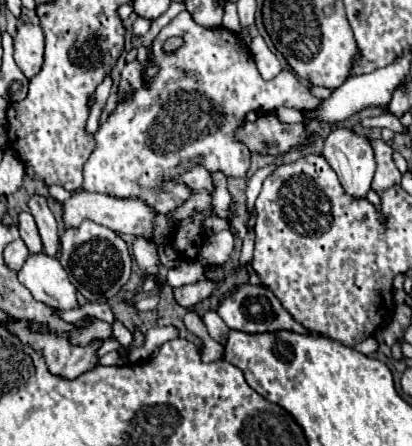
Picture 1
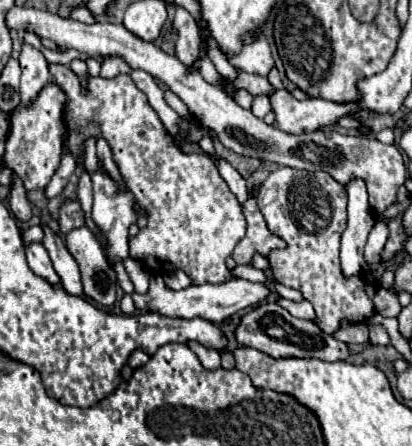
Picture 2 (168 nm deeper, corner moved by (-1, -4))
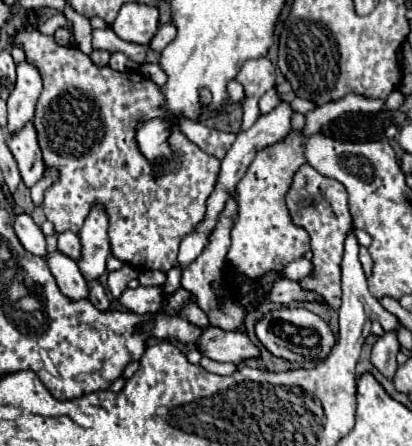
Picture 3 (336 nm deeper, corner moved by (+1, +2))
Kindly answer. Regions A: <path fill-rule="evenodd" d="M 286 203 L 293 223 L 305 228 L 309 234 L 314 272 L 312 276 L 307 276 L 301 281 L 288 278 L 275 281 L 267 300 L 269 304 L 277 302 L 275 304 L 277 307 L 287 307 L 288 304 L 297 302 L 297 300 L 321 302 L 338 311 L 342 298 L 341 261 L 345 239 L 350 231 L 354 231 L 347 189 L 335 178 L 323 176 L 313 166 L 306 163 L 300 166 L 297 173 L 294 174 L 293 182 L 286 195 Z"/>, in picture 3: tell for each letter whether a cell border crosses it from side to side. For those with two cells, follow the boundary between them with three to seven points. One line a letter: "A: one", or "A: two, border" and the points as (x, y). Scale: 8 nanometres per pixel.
A: two, border (300, 281), (306, 289), (314, 289), (326, 303)

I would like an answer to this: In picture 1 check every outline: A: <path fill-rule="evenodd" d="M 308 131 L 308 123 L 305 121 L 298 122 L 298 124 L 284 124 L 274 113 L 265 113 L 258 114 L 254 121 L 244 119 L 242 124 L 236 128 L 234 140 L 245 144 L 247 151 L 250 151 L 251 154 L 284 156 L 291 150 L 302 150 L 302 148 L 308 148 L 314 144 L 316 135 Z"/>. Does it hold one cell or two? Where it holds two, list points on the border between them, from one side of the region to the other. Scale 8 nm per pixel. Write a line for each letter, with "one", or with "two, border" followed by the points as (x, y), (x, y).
A: one

